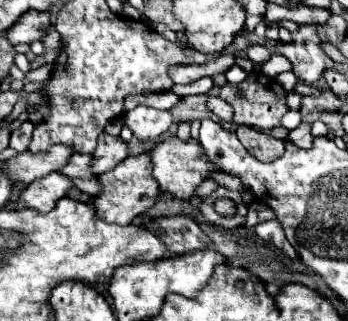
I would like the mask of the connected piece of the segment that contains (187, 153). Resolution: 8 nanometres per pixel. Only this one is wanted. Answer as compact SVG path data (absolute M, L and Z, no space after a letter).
M172 137L172 139L166 139L162 143L158 143L152 151L150 151L150 157L152 157L152 165L154 165L154 179L158 181L158 185L172 193L174 197L178 199L190 199L194 197L196 189L200 187L202 181L210 179L216 171L220 171L212 161L210 157L206 155L204 147L200 145L200 141L196 139L190 139L190 141L182 141L178 137Z

